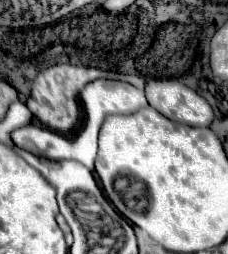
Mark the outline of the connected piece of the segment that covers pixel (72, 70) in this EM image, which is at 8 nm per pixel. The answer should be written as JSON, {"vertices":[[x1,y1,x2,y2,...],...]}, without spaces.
{"vertices":[[51,65,37,73,37,77,31,85,31,95,27,99,27,107,47,129,57,131,57,133,69,133,79,119,79,91,87,83,101,79,101,77,127,81,127,83,135,85,137,89,145,87,145,79,141,75,123,75,123,73,113,73,113,71,93,69,93,67,77,67,77,65]]}

